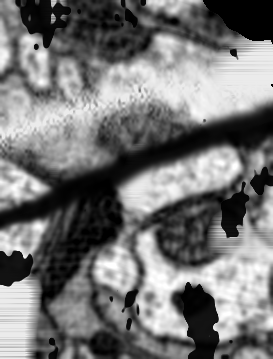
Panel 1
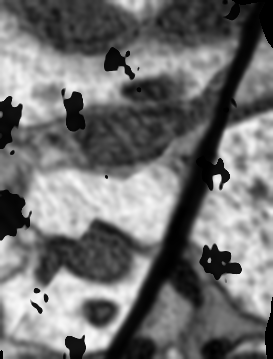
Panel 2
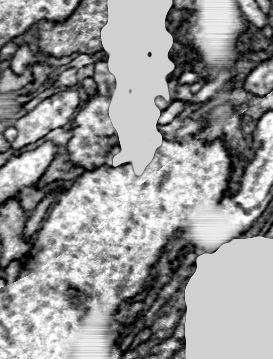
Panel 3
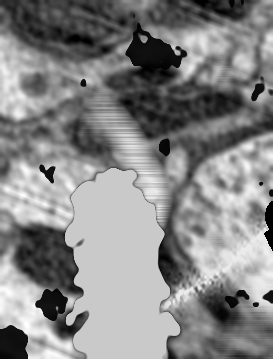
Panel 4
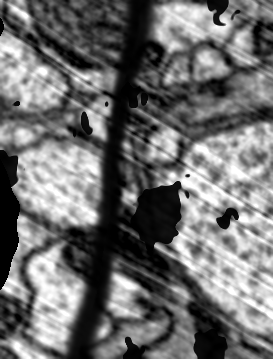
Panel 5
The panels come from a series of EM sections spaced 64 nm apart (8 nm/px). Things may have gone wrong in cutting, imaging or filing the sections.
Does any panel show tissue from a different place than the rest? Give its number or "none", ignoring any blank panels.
3

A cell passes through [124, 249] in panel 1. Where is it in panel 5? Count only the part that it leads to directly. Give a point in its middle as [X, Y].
[123, 297]

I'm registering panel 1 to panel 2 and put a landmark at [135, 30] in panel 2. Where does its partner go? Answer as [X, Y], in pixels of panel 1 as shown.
[158, 25]

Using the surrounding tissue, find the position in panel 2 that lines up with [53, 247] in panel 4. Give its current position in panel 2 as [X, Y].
[89, 237]

